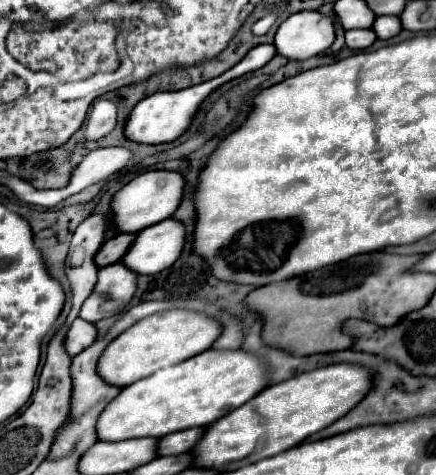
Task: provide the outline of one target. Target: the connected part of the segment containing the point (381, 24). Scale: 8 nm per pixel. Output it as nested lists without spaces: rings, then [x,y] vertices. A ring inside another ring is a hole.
[[[378,16],[378,18],[374,20],[372,30],[376,32],[378,38],[388,40],[388,38],[396,36],[396,34],[402,30],[402,24],[400,24],[400,18],[398,18],[398,16]]]

